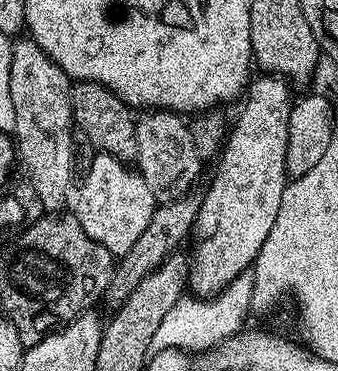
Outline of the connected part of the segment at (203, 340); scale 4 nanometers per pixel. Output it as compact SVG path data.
M246 271L240 273L228 287L220 293L202 299L196 295L183 295L171 311L167 311L163 323L159 323L159 331L155 331L153 349L179 349L182 351L208 351L224 342L230 335L242 332L241 324L245 316L251 313L253 274Z

